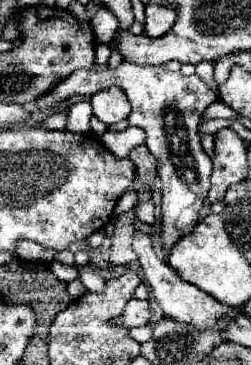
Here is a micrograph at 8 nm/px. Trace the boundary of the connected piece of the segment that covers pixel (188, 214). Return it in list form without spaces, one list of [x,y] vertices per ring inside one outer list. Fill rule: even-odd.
[[[121,62],[117,70],[75,70],[57,84],[51,86],[47,94],[35,98],[35,108],[47,110],[61,104],[71,96],[91,96],[99,92],[99,84],[115,84],[125,94],[133,106],[129,124],[141,126],[147,134],[147,148],[157,158],[159,178],[161,178],[161,242],[165,250],[165,262],[173,246],[187,234],[193,232],[199,222],[199,212],[209,192],[211,176],[211,158],[205,154],[199,136],[201,114],[209,104],[217,100],[217,94],[197,76],[183,76],[181,72],[167,72],[163,66],[131,66]]]

